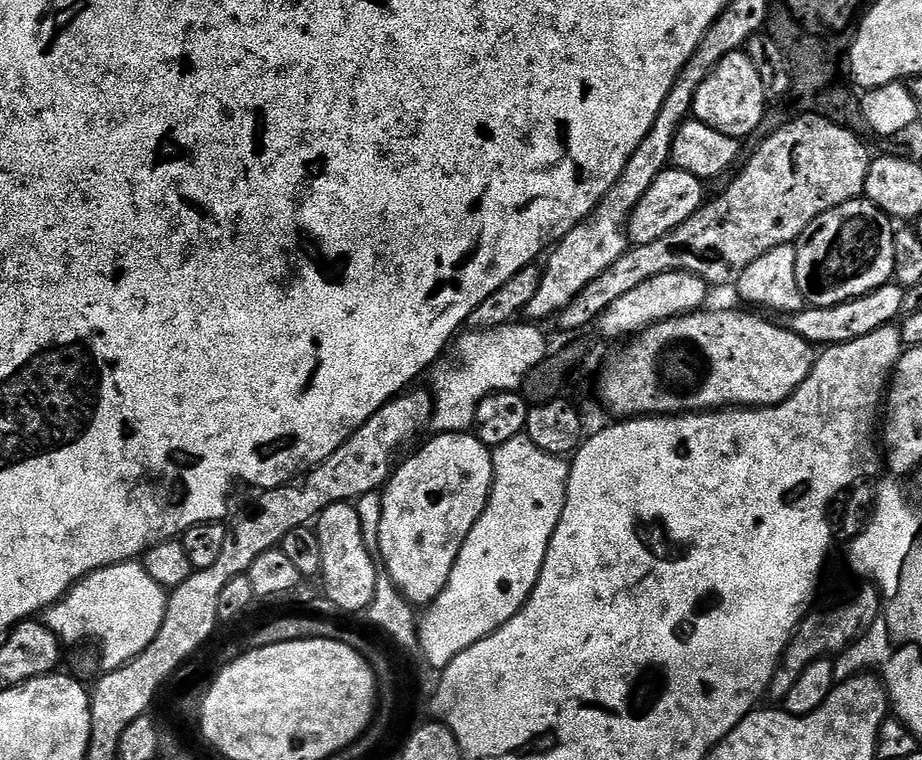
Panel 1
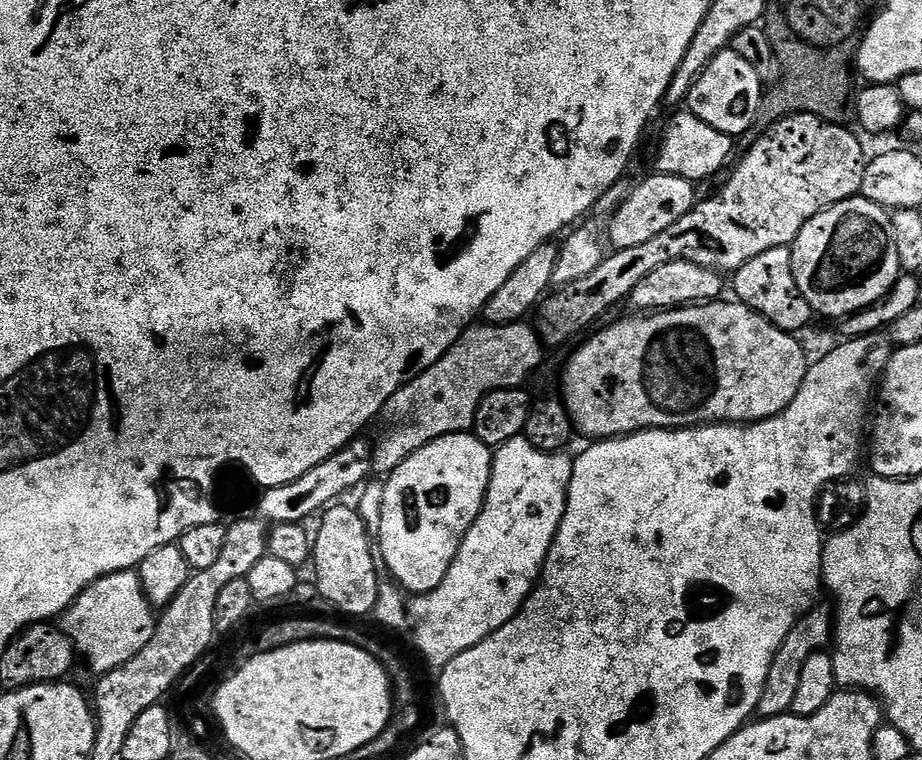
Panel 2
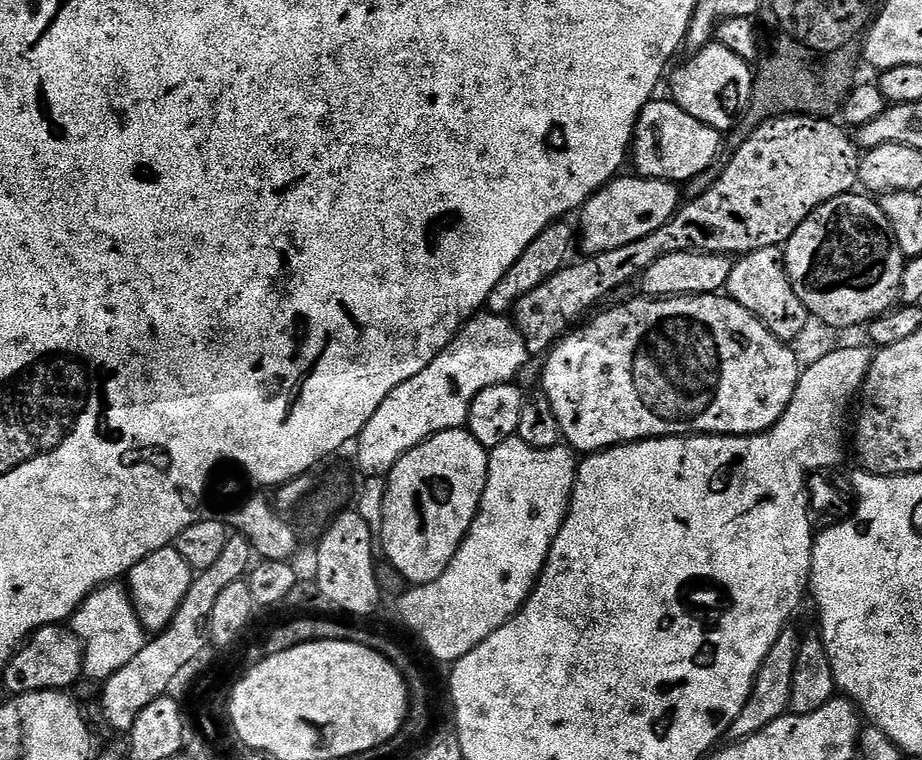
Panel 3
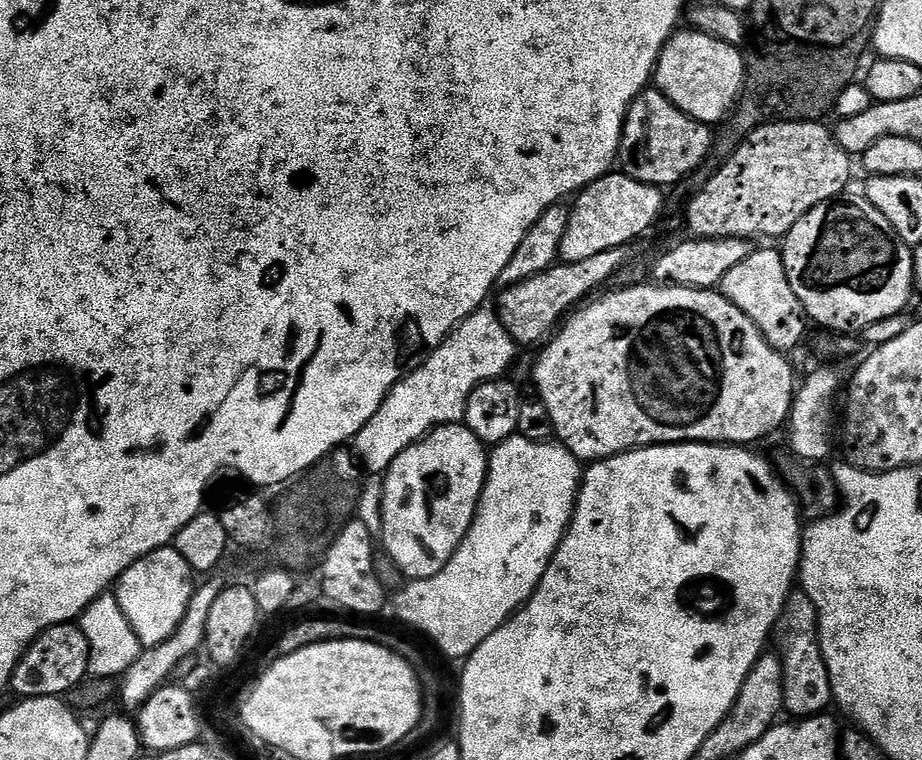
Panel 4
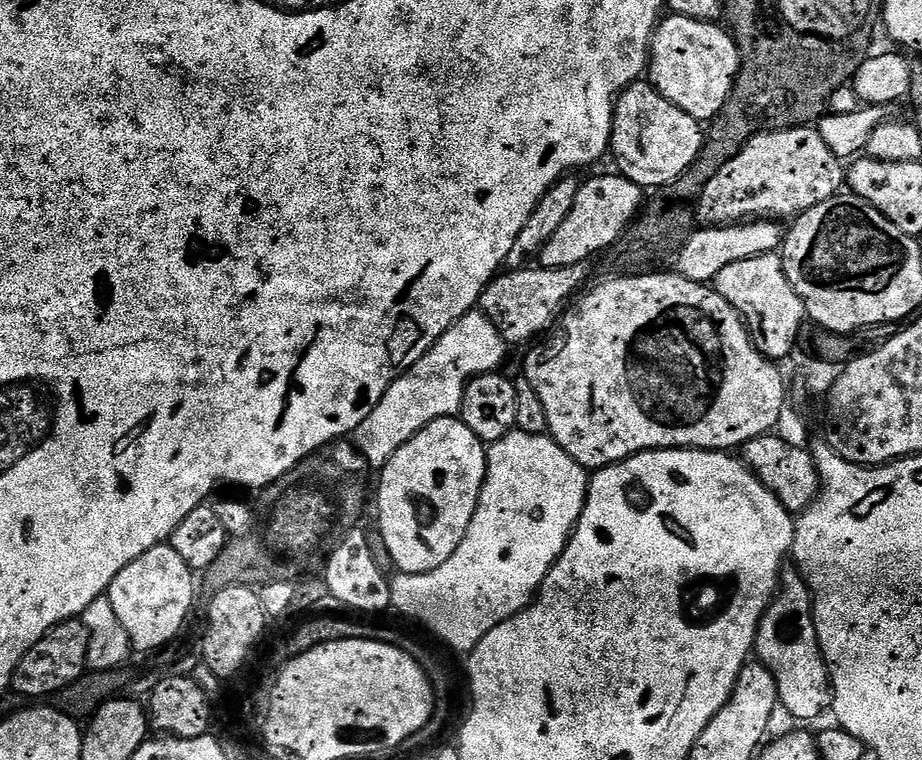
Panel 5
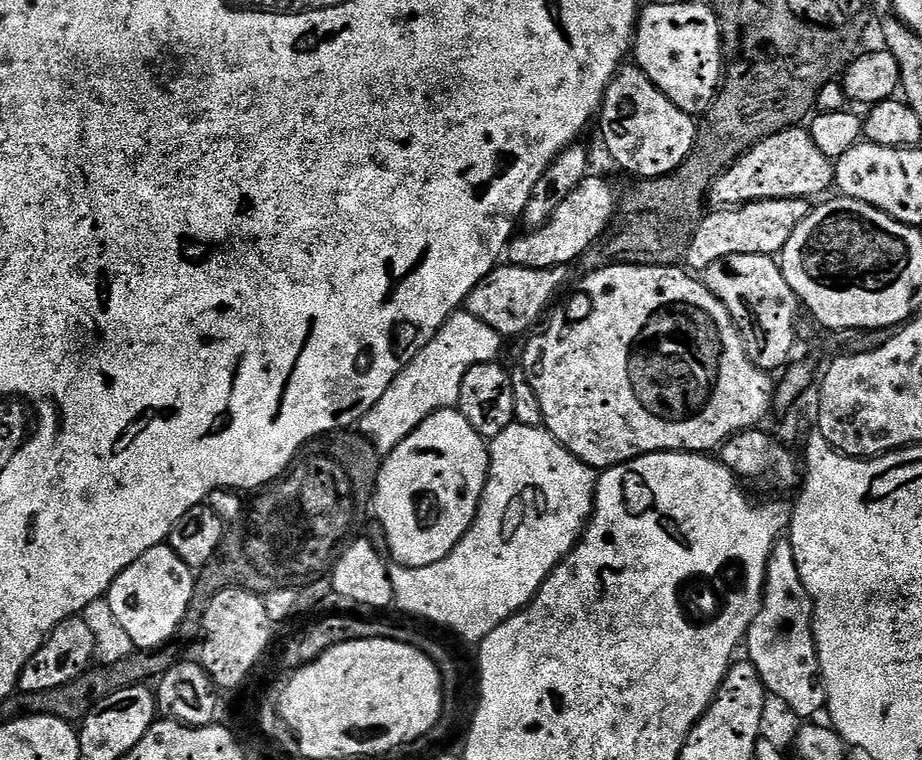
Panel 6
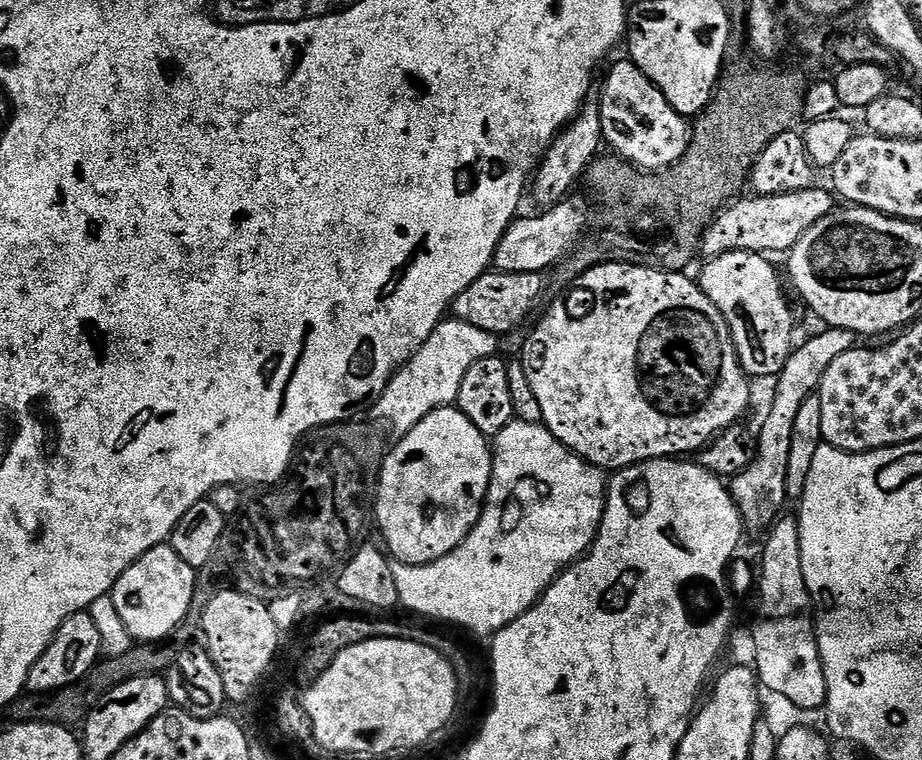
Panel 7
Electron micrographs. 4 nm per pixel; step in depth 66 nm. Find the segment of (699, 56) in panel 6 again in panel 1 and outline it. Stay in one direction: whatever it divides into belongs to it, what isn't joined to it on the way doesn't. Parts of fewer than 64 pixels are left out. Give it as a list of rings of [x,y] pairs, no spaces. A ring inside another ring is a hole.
[[[741,50],[722,58],[710,78],[698,86],[698,94],[694,94],[692,116],[722,134],[745,138],[763,122],[764,104],[766,105],[766,97],[762,78],[754,62],[750,62],[747,51]]]

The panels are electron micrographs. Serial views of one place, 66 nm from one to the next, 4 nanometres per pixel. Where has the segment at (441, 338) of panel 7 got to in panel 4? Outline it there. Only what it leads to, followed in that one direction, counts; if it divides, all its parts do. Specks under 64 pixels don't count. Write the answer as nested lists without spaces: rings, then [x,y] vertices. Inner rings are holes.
[[[477,310],[465,318],[452,333],[431,352],[421,364],[416,365],[388,391],[388,397],[378,406],[374,418],[358,430],[354,437],[356,444],[355,459],[369,473],[387,473],[388,467],[398,458],[398,454],[405,452],[411,444],[424,439],[429,432],[440,428],[443,424],[459,424],[464,419],[466,402],[470,394],[478,385],[487,380],[498,380],[512,364],[516,356],[518,345],[511,334],[502,326],[499,315],[495,311],[484,312]]]

